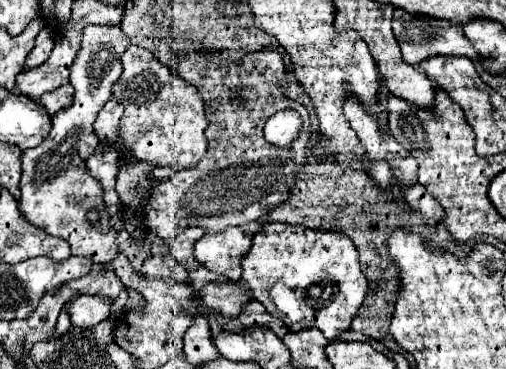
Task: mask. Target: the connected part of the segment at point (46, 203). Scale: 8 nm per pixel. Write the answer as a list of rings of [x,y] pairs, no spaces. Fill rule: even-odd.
[[[87,26],[81,42],[81,50],[71,66],[69,82],[75,88],[73,104],[67,110],[59,110],[51,122],[53,128],[37,148],[23,152],[23,176],[21,176],[21,202],[19,208],[25,218],[41,228],[49,236],[57,236],[69,242],[71,252],[85,256],[95,264],[111,262],[119,248],[115,244],[117,232],[107,224],[111,218],[101,196],[101,182],[87,170],[87,158],[97,148],[97,134],[93,122],[99,110],[111,100],[111,88],[121,76],[121,54],[127,50],[129,38],[119,26]],[[89,210],[101,212],[101,224],[95,226],[87,220]]]

